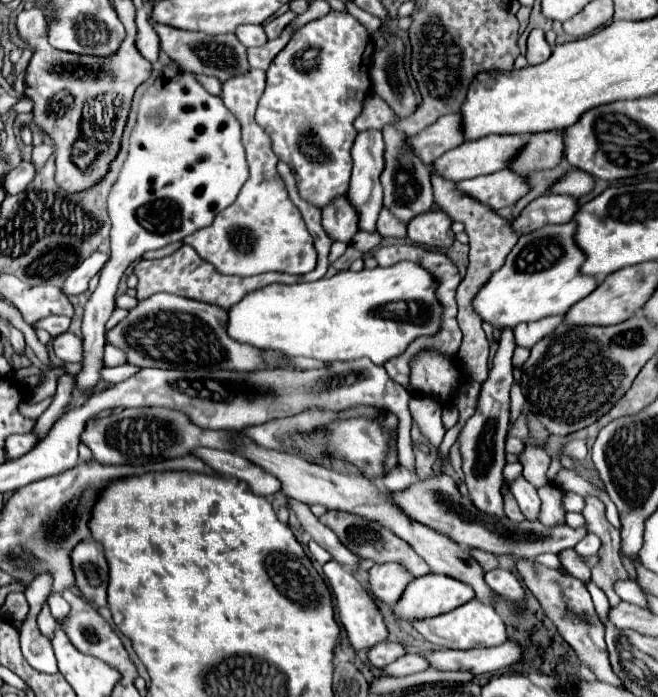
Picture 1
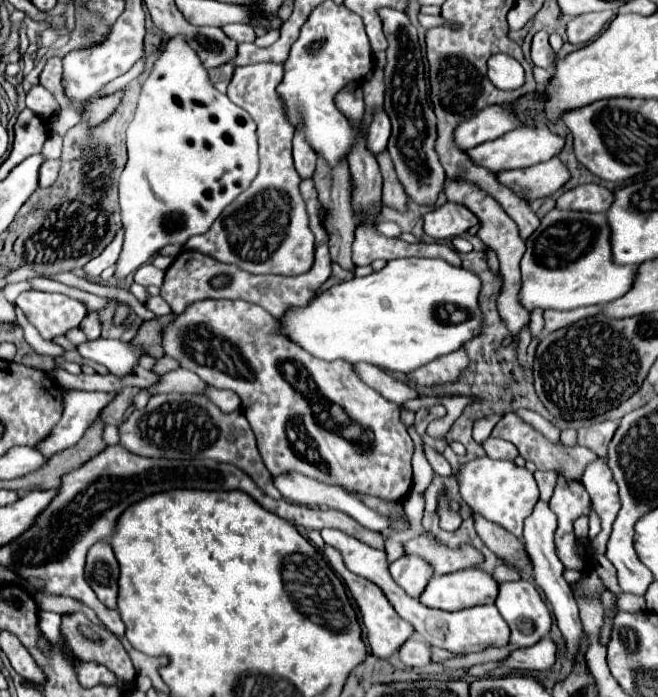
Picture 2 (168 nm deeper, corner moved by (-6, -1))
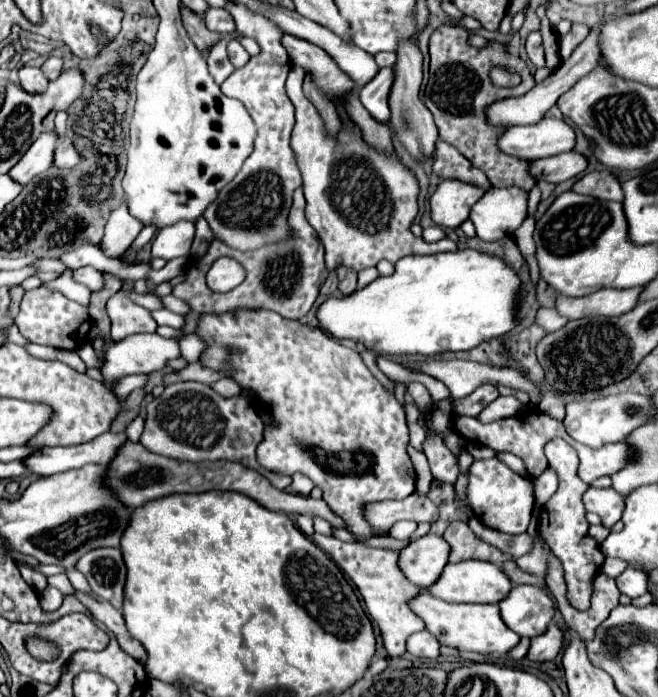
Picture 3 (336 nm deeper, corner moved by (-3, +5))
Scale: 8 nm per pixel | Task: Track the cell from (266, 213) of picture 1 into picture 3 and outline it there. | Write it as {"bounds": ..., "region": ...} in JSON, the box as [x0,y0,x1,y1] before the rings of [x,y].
{"bounds":[204,5,302,251],"region":[[[230,5],[228,11],[236,21],[238,31],[258,41],[260,53],[250,57],[250,61],[244,67],[236,69],[222,83],[222,93],[244,103],[258,127],[258,137],[254,141],[254,153],[246,159],[244,167],[232,179],[232,183],[228,183],[224,191],[220,191],[218,199],[206,209],[204,219],[208,221],[214,239],[220,239],[222,243],[238,251],[254,251],[264,245],[292,239],[288,237],[292,193],[296,187],[302,185],[300,171],[290,149],[294,107],[284,91],[284,83],[292,63],[288,59],[288,51],[284,51],[284,45],[280,43],[282,33],[276,25],[240,5]]]}

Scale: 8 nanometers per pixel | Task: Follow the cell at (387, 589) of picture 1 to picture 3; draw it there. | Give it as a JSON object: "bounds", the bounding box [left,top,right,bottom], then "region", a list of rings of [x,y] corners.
{"bounds":[398,535,448,587],"region":[[[424,535],[398,551],[398,567],[410,583],[430,587],[448,563],[448,551],[448,543],[442,537]]]}

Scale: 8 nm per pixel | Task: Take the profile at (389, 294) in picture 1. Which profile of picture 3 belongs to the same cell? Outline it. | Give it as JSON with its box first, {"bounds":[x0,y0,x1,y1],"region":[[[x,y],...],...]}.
{"bounds":[316,249,518,357],"region":[[[474,249],[456,253],[434,253],[434,255],[406,255],[396,261],[394,273],[388,277],[376,277],[364,289],[356,289],[350,295],[330,295],[316,311],[320,329],[332,339],[352,339],[362,343],[366,349],[384,357],[398,355],[424,355],[434,357],[446,351],[474,349],[480,343],[500,337],[514,329],[514,305],[518,295],[518,277],[504,265],[502,259],[486,255]]]}

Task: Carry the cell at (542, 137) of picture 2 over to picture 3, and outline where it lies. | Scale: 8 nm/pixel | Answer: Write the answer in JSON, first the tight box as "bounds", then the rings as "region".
{"bounds":[498,117,576,161],"region":[[[544,117],[536,125],[508,127],[498,137],[498,147],[504,153],[528,161],[572,151],[574,143],[576,143],[576,133],[566,121],[548,117]]]}

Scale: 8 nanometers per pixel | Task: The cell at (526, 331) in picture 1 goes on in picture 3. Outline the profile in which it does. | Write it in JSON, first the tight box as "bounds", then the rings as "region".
{"bounds":[554,287,642,319],"region":[[[642,287],[632,289],[602,289],[596,291],[596,295],[586,295],[580,299],[572,297],[558,297],[554,303],[554,309],[558,315],[566,319],[580,319],[580,317],[596,317],[596,315],[622,315],[624,311],[634,309],[636,299],[640,295]]]}

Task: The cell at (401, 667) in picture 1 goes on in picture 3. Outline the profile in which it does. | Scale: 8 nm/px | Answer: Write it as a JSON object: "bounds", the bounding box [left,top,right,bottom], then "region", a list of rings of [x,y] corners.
{"bounds":[498,585,554,637],"region":[[[514,585],[498,603],[504,623],[520,637],[542,635],[554,617],[554,603],[536,585]]]}

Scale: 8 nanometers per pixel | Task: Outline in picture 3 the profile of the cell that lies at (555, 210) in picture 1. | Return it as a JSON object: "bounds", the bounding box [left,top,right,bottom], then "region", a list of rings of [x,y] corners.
{"bounds":[572,169,624,201],"region":[[[606,169],[584,175],[582,179],[578,179],[572,185],[572,191],[580,193],[580,195],[592,195],[592,197],[604,199],[604,201],[622,201],[622,197],[624,197],[618,179]]]}

